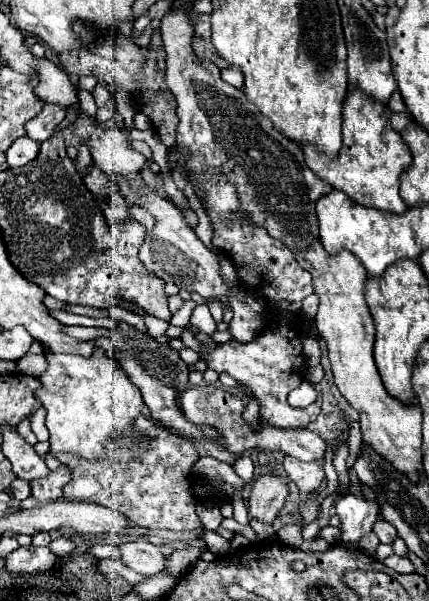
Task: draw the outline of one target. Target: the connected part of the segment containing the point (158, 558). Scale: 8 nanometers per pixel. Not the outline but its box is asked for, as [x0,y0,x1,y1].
[120,538,166,576]

